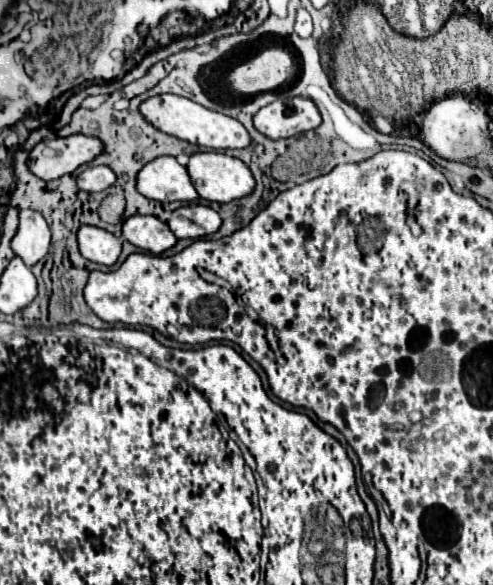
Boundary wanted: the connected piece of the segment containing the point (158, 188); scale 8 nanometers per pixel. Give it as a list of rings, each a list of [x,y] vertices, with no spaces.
[[[158,157],[156,161],[144,165],[144,169],[138,173],[138,191],[144,197],[160,203],[188,203],[198,199],[198,191],[194,189],[186,167],[174,157]]]

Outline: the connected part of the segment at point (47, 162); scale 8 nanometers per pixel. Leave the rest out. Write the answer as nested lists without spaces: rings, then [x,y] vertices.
[[[82,133],[70,137],[54,137],[38,143],[28,161],[32,173],[40,179],[58,179],[76,171],[80,165],[94,161],[104,153],[104,143]]]

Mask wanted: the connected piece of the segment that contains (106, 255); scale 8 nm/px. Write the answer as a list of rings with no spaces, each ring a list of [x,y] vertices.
[[[90,225],[80,227],[78,245],[80,245],[80,253],[88,261],[108,265],[108,267],[118,261],[120,251],[122,251],[122,243],[118,237],[114,237],[112,233],[104,229],[90,227]]]

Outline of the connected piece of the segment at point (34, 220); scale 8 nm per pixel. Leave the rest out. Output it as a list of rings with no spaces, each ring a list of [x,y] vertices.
[[[20,211],[20,227],[12,239],[12,249],[28,267],[48,255],[50,239],[50,227],[38,211]]]

